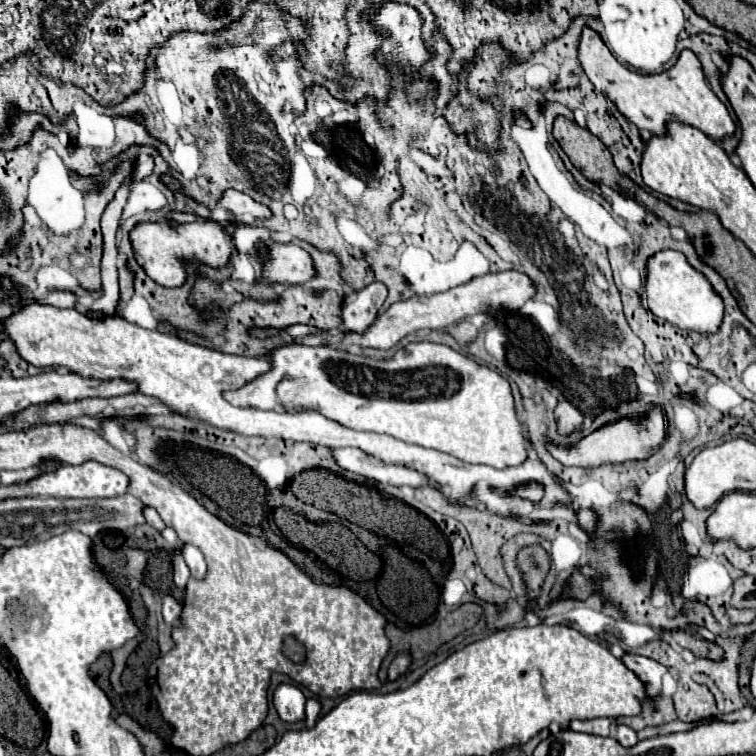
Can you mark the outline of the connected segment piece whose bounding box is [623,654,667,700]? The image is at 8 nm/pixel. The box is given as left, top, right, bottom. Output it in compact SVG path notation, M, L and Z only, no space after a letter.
M625 654L623 664L637 674L637 678L645 684L647 696L653 700L661 694L661 678L667 672L667 668L655 660L649 660L645 656L635 656L635 654Z

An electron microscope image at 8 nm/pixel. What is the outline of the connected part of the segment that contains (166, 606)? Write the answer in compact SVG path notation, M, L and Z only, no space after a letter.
M165 594L163 596L163 618L165 618L165 622L171 626L177 626L179 614L181 614L181 604L171 594Z

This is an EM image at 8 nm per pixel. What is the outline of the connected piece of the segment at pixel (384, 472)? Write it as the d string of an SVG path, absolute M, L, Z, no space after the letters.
M335 448L331 450L333 454L333 460L343 468L343 470L349 470L353 474L359 474L363 478L369 478L369 480L375 480L379 484L393 484L393 486L435 486L427 480L427 476L415 472L415 470L409 470L405 466L391 466L391 464L385 464L365 452L361 452L359 448Z

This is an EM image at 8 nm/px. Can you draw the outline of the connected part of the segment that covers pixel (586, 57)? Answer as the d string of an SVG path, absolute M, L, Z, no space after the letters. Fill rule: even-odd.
M583 30L579 44L579 62L593 86L605 98L609 98L617 106L617 110L639 128L641 134L665 136L669 122L689 124L715 142L721 142L723 138L735 134L735 122L727 106L705 84L701 62L691 50L683 50L677 64L669 72L647 76L619 64L603 44L599 34L595 34L593 30Z

